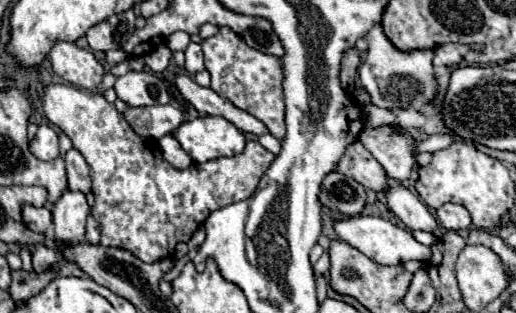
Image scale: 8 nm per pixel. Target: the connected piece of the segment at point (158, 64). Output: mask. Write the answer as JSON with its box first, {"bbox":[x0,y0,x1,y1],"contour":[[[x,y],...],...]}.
{"bbox":[145,44,173,72],"contour":[[[161,44],[157,46],[153,52],[145,54],[145,64],[153,70],[153,72],[163,72],[167,66],[169,66],[169,60],[171,60],[173,52],[167,44]]]}

